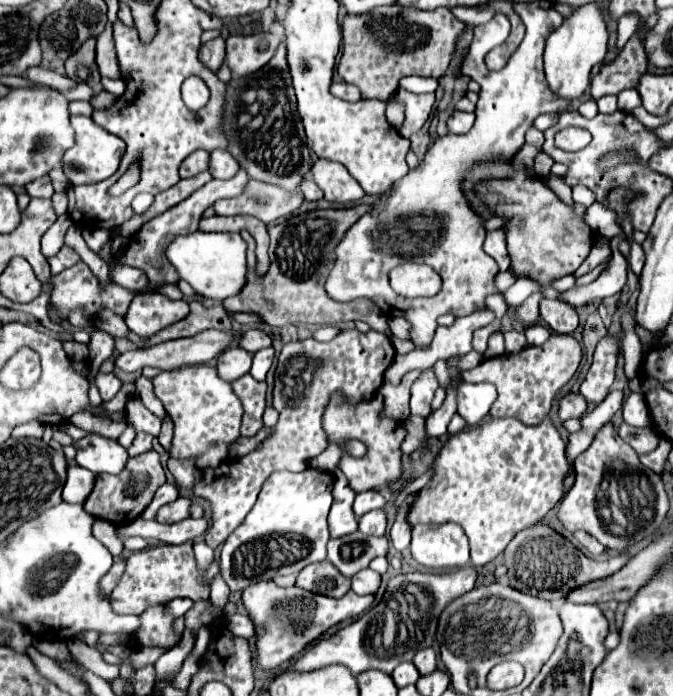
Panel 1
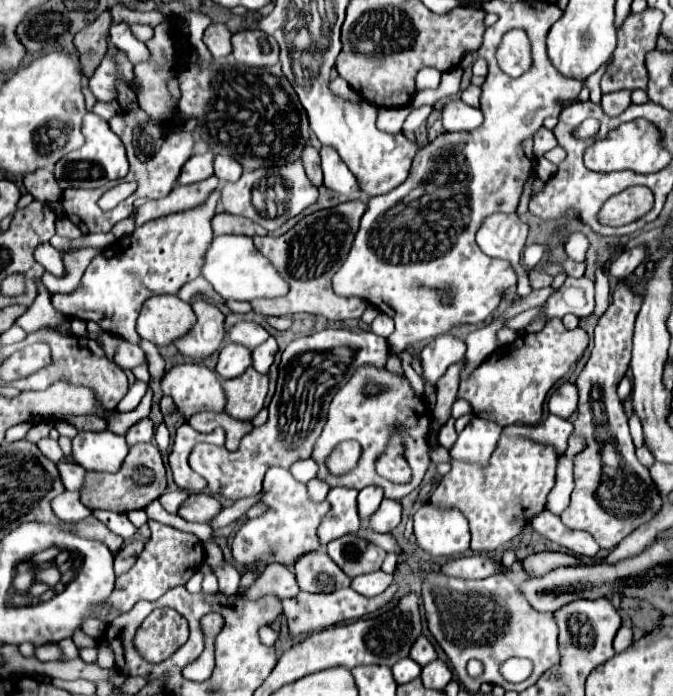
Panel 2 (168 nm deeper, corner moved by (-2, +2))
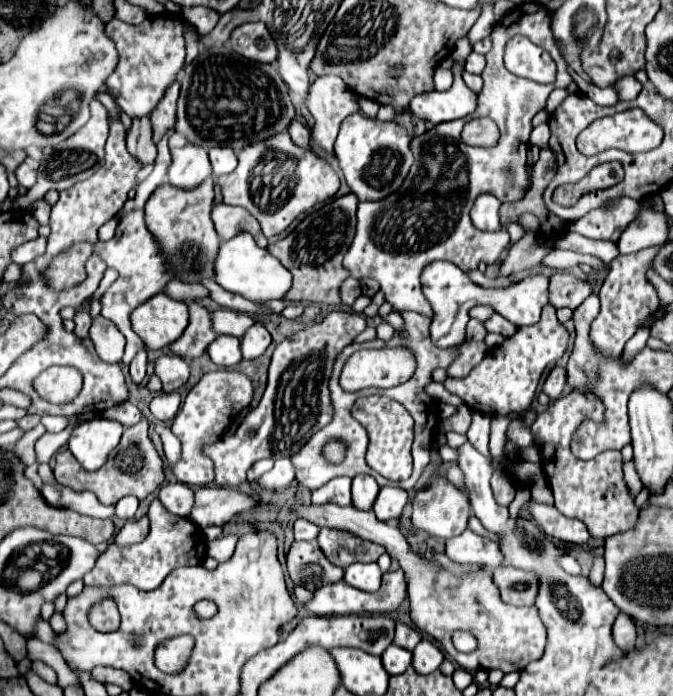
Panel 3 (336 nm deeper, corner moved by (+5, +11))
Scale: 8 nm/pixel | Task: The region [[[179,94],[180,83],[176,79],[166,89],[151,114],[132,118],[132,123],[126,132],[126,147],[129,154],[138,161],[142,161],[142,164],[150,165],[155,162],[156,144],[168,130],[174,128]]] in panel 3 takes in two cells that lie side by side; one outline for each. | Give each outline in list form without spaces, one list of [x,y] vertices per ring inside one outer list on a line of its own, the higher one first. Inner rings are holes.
[[[176,79],[172,85],[170,85],[156,108],[149,114],[152,129],[153,139],[157,144],[162,136],[168,131],[174,128],[176,122],[176,103],[180,94],[180,83]]]
[[[149,116],[132,118],[132,123],[126,132],[126,147],[129,154],[142,161],[142,164],[150,165],[155,162],[157,147]]]

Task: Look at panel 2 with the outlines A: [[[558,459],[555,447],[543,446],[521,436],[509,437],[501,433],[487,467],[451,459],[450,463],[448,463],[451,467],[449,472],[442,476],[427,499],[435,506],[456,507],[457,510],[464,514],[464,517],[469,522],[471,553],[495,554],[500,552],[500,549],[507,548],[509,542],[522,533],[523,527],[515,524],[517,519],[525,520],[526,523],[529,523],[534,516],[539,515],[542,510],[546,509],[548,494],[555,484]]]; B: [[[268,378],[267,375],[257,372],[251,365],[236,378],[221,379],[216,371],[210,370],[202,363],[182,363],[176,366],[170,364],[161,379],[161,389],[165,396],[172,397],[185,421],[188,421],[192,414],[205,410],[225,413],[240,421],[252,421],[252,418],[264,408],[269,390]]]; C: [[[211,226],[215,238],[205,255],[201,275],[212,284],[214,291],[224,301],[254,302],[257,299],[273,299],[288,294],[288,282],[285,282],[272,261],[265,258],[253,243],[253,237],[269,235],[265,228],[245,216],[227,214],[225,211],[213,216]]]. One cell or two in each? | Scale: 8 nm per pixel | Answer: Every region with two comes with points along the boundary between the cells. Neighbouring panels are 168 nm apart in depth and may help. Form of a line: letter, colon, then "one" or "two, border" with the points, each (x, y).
A: one
B: two, border (221, 379), (220, 383), (225, 395), (224, 412)
C: two, border (214, 236), (221, 234), (243, 234), (252, 237)

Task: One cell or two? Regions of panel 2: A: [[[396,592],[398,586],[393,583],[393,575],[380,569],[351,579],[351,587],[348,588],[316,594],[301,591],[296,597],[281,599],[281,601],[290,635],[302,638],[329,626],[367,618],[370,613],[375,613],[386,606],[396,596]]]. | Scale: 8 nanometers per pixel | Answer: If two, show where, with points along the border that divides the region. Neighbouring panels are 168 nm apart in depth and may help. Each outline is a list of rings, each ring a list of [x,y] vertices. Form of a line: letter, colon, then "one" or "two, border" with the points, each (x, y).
A: two, border (393, 583), (384, 591), (371, 597), (351, 588)

